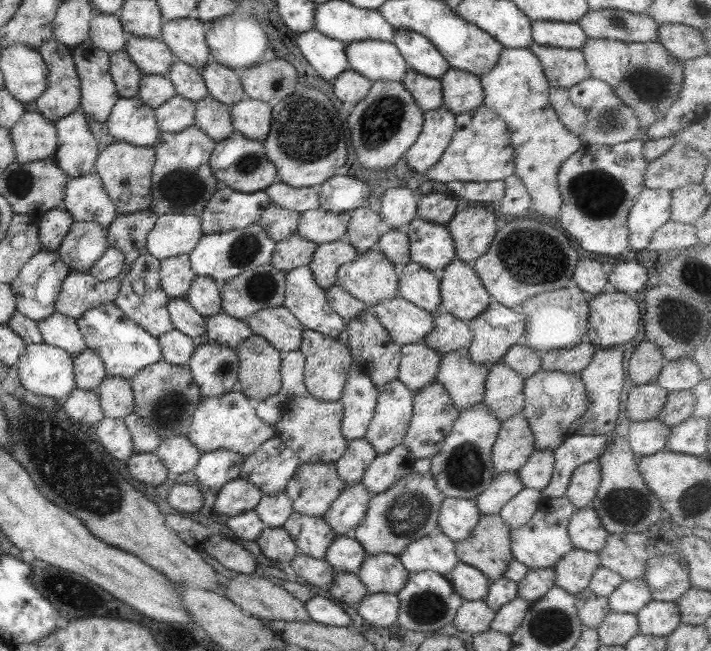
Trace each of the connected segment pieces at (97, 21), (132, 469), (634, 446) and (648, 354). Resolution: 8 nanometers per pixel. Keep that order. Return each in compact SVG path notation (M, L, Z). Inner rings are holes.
M98 15L90 20L87 45L106 53L123 50L128 35L117 15Z
M134 453L126 465L129 476L147 486L163 484L168 473L154 453Z
M653 419L645 422L631 422L624 439L628 442L631 452L639 458L665 450L664 446L669 433L668 426Z
M649 340L646 343L639 342L637 348L633 348L627 366L627 376L633 385L642 385L655 382L665 360L659 349Z

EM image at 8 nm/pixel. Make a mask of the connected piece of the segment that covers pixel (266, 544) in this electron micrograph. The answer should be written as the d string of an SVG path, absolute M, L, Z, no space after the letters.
M266 526L254 541L258 544L261 554L275 562L290 564L297 554L297 547L282 527Z

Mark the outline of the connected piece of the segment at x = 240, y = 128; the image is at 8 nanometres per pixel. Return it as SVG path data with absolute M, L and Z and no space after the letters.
M244 98L230 106L232 127L245 138L263 143L270 131L272 104Z

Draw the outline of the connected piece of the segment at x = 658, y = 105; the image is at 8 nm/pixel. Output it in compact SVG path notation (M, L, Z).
M586 37L580 48L590 77L610 85L617 98L633 109L644 139L650 124L659 120L666 108L677 100L683 82L683 67L657 41L648 43L626 43L609 39Z

